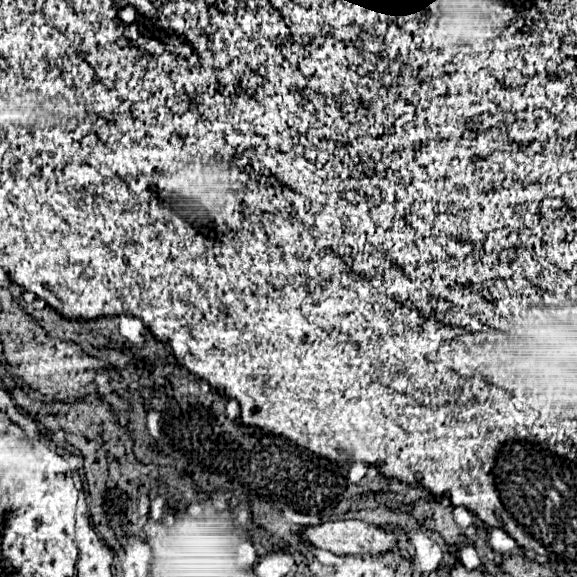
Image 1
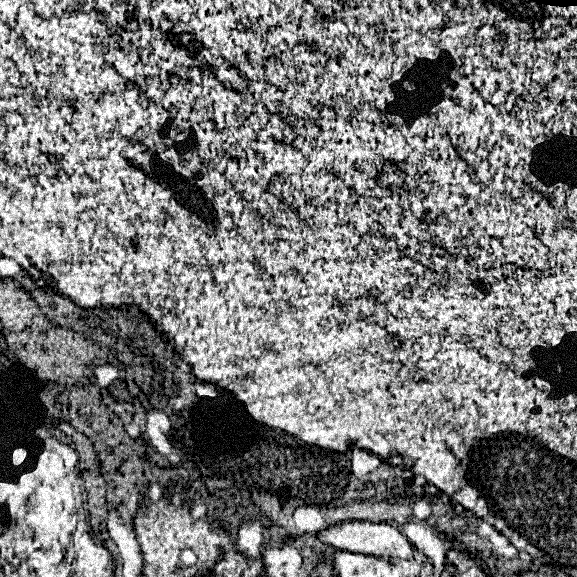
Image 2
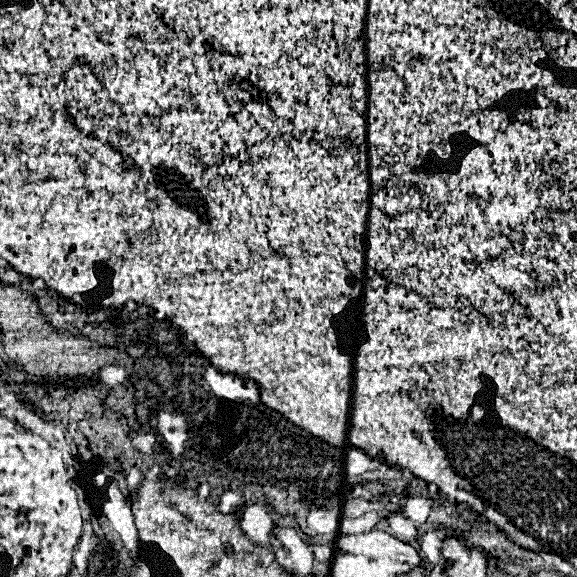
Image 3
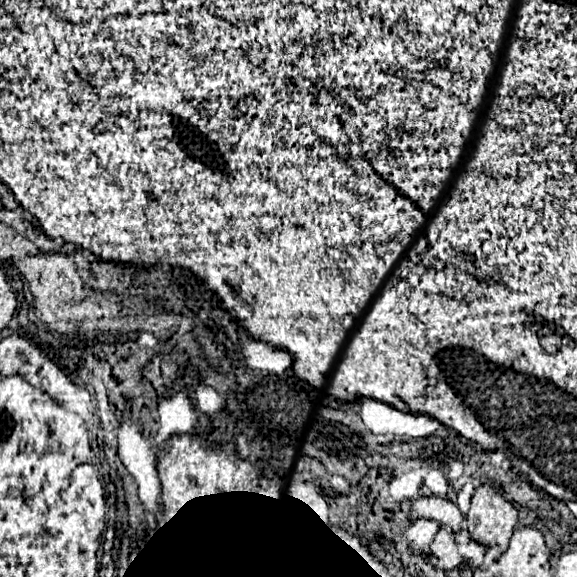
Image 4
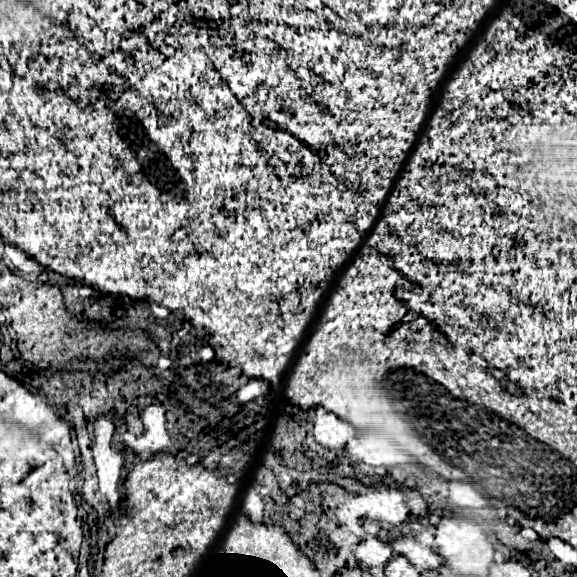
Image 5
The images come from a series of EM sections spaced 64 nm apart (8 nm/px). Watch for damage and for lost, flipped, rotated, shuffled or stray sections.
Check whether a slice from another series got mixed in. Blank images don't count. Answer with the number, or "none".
none

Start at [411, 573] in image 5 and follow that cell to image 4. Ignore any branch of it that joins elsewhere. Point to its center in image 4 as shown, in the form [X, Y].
[445, 549]

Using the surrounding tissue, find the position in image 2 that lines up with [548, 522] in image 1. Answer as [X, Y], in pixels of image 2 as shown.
[551, 534]

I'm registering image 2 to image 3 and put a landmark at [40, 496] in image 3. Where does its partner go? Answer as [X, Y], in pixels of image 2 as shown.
[37, 501]

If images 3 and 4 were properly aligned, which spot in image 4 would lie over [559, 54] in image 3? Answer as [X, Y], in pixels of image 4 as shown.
[568, 16]

